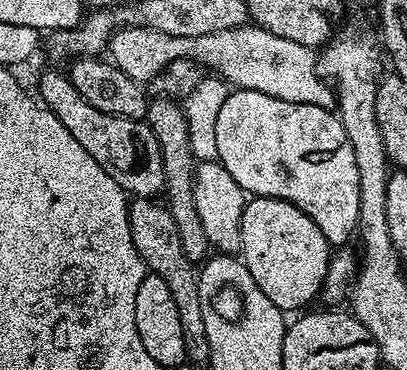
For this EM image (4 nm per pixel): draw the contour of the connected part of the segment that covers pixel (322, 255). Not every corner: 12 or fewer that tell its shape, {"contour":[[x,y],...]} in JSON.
{"contour":[[259,196],[240,255],[282,313],[322,295],[331,246],[303,210]]}

